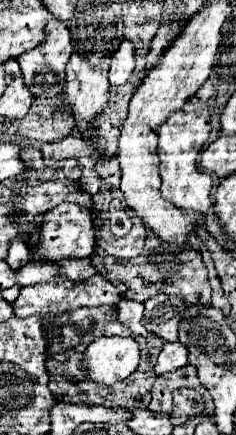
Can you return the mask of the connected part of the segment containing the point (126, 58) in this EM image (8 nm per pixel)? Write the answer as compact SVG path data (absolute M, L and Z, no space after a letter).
M123 39L119 49L111 57L111 69L109 69L111 85L127 83L133 69L135 69L135 49L127 39Z

